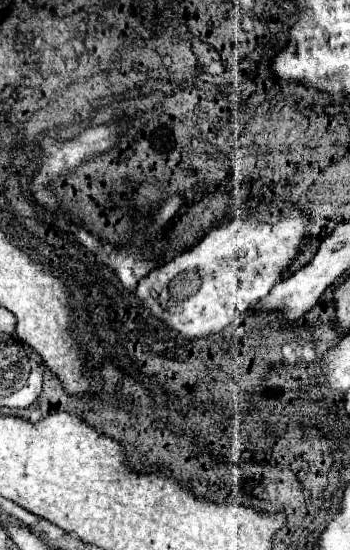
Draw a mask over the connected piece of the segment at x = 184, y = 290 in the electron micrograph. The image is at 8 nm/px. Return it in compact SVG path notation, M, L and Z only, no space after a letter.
M294 204L286 208L276 224L260 222L252 214L238 214L230 222L212 228L190 250L144 276L136 296L156 318L182 332L188 340L216 334L262 300L286 276L302 246L306 246L308 232L308 216Z

